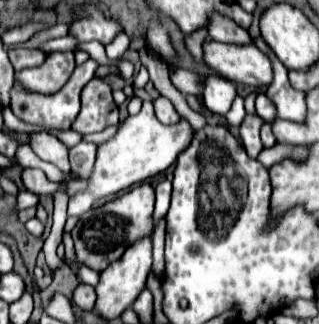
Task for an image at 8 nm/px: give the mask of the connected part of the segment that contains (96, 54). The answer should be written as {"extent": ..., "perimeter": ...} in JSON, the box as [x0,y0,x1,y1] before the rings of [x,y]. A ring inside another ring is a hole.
{"extent":[78,41,112,65],"perimeter":[[[90,41],[90,43],[82,43],[78,49],[84,49],[86,53],[90,53],[90,57],[98,63],[98,65],[112,65],[112,61],[106,57],[104,53],[104,45],[98,41]]]}

